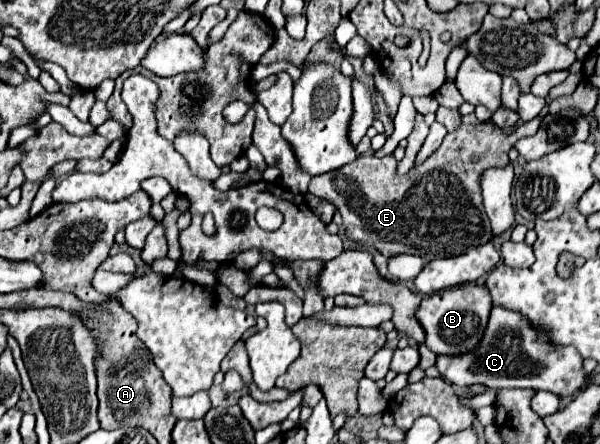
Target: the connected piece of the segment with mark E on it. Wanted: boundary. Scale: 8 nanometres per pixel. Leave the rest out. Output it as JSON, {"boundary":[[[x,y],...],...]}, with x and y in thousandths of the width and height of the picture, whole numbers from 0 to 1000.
{"boundary":[[[900,264],[873,277],[870,300],[863,291],[840,300],[820,277],[770,277],[767,295],[743,309],[733,336],[677,394],[660,390],[657,349],[637,358],[597,349],[567,385],[520,399],[513,435],[557,457],[570,475],[580,534],[630,561],[647,583],[670,570],[700,574],[707,588],[770,574],[820,538],[817,498],[803,462],[803,390],[817,376],[843,376],[853,327],[870,304],[890,304],[897,286]]]}

